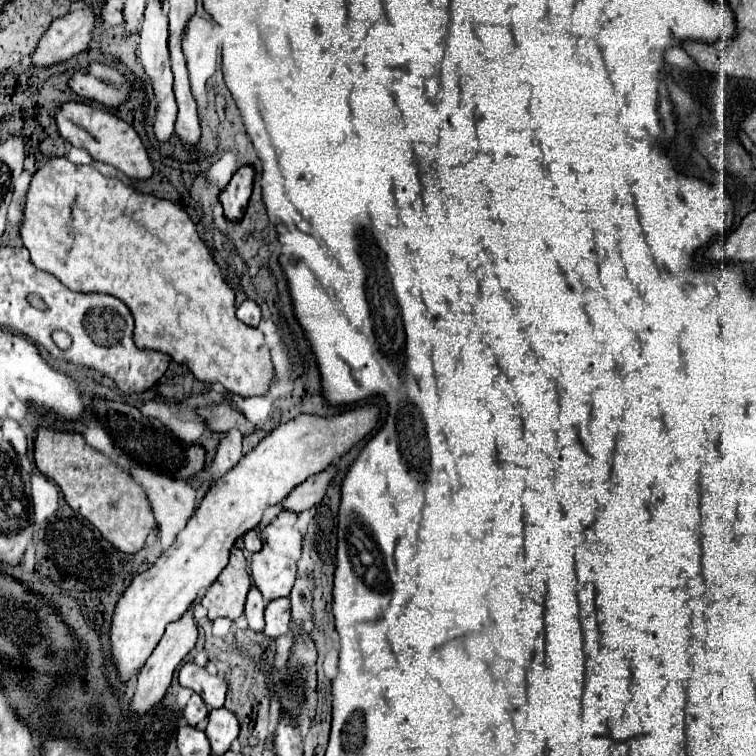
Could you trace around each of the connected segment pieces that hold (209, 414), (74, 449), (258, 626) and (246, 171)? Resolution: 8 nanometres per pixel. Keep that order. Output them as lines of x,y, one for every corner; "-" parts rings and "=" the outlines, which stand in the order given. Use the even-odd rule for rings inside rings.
223,401
223,403
213,405
213,407
199,405
197,407
197,413
207,419
209,427
213,431
219,431
219,433
227,433
233,427
239,429
243,435
247,435
247,433
253,431
253,425
233,407
231,401
=
39,429
35,439
35,465
61,487
69,507
89,519
123,553
137,553
153,533
155,519
145,491
125,471
87,445
83,435
=
251,587
249,595
247,595
247,603
245,603
245,617
253,631
263,631
263,625
265,625
263,611
265,611
265,601
263,601
261,593
257,593
257,589
=
245,165
233,175
229,185
219,195
219,201
223,205
223,215
227,221
233,221
233,223
241,221
247,209
251,187
253,187
253,167

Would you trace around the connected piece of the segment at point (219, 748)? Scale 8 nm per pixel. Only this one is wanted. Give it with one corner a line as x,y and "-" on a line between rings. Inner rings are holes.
225,707
211,709
209,725
207,725
205,733
211,741
211,751
217,755
223,755
225,751
229,751
231,743
239,737
239,721

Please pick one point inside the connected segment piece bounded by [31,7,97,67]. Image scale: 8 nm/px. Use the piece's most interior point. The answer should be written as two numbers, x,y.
69,35

